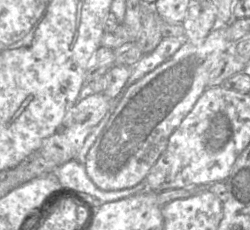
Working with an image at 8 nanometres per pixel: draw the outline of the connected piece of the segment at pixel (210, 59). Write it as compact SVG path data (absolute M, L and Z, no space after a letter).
M226 26L216 27L210 32L210 34L205 39L199 42L183 42L181 48L167 61L156 67L151 72L145 74L142 78L135 81L132 85L124 86L124 89L119 94L119 96L117 98L113 98L111 105L111 116L109 118L109 121L107 122L107 124L105 125L105 127L103 128L103 130L95 140L95 142L93 143L84 161L87 175L97 187L99 187L102 190L121 190L125 188L134 187L135 185L144 181L150 168L154 165L154 163L157 161L159 156L165 150L168 143L168 139L172 134L172 132L181 123L183 118L191 111L198 98L207 89L208 78L211 72L214 70L214 68L221 60L222 56L227 55L228 53L233 53L232 52L233 44L234 43L230 42L226 38Z

